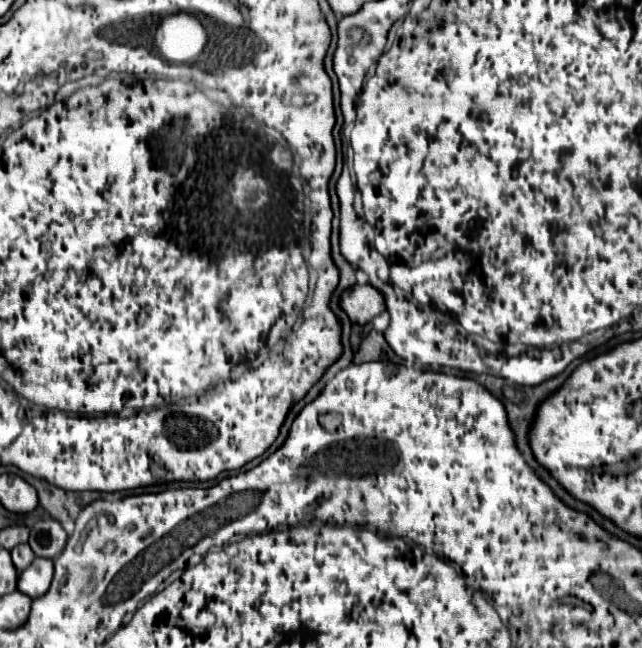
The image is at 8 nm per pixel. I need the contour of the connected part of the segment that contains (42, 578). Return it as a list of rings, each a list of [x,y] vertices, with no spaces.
[[[35,558],[33,564],[19,574],[17,588],[27,596],[37,598],[49,590],[51,578],[53,578],[53,562],[47,558]]]

